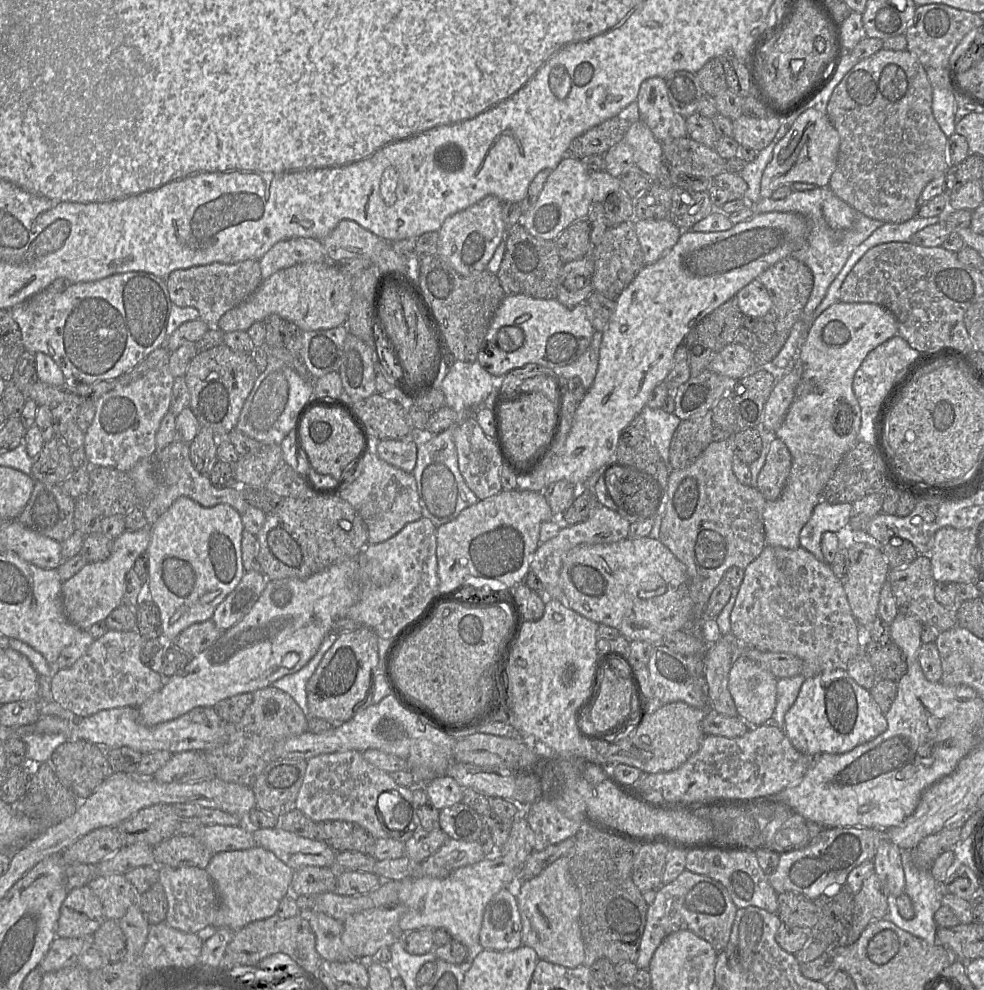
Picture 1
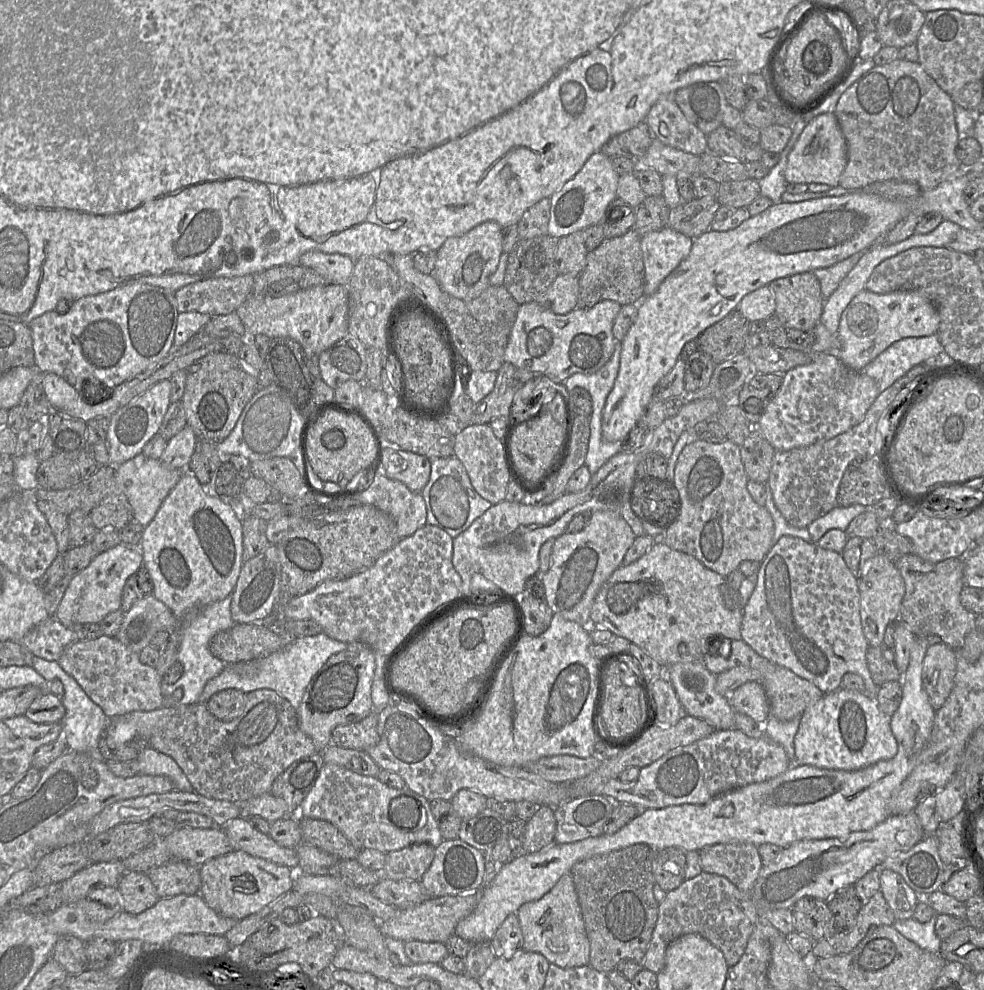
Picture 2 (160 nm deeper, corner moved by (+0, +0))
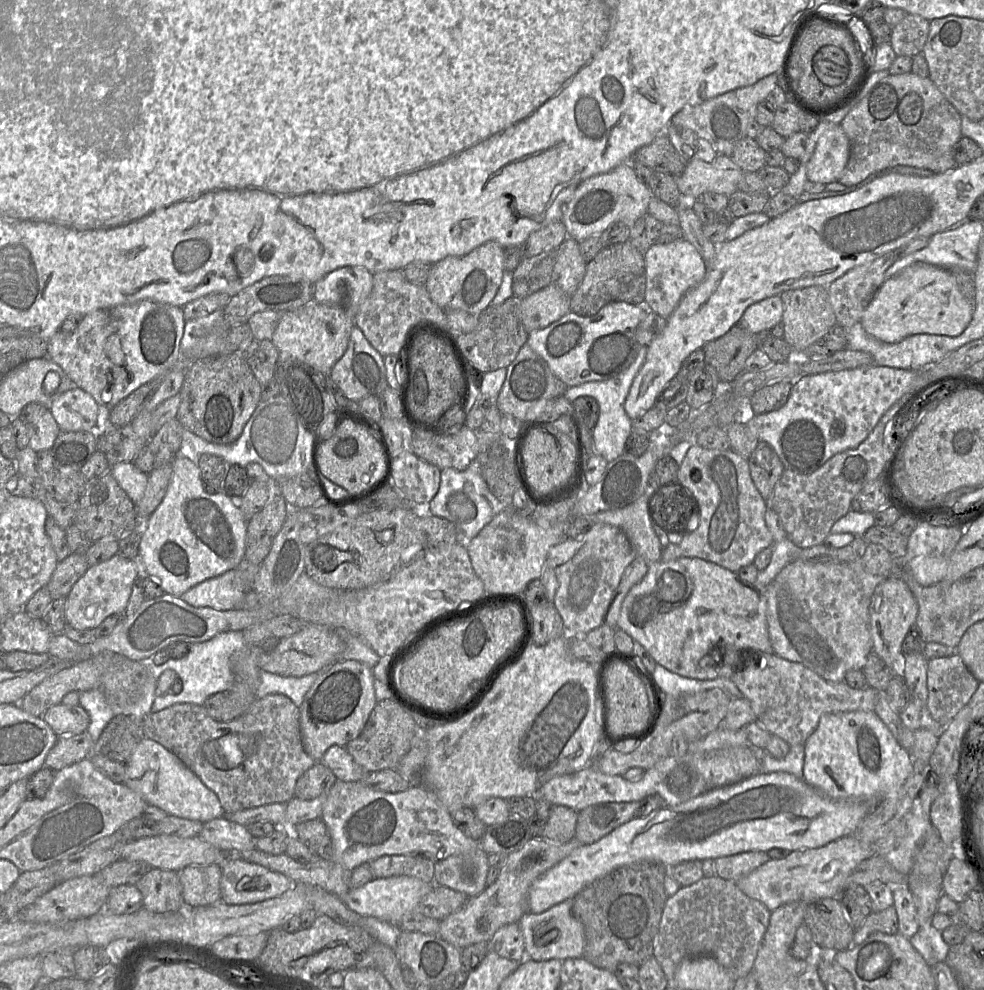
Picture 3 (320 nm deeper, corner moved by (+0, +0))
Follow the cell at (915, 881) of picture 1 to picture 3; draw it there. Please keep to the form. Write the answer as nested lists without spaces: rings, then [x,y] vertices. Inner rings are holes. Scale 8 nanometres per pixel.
[[[932,925],[919,927],[909,941],[930,967],[945,962],[950,946],[943,940],[942,931]]]

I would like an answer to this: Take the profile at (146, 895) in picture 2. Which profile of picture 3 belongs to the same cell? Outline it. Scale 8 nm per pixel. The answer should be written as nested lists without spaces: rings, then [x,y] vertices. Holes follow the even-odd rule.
[[[150,868],[135,885],[142,894],[143,909],[166,913],[184,906],[182,886],[173,870]]]

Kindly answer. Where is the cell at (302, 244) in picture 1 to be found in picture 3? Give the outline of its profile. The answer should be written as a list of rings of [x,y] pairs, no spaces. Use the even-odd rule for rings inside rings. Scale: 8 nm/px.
[[[344,266],[313,286],[315,302],[337,306],[354,319],[358,307],[371,293],[373,274],[365,268]]]

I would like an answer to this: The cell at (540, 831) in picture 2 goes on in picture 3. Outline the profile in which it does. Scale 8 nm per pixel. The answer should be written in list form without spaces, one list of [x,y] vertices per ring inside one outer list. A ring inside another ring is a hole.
[[[551,806],[542,838],[565,843],[574,838],[578,812],[566,806]]]

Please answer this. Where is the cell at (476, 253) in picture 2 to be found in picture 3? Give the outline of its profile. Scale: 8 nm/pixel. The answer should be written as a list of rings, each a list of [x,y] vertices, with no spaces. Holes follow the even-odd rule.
[[[488,241],[466,255],[448,256],[433,264],[425,287],[432,301],[445,312],[462,310],[478,316],[494,299],[503,273],[503,246]]]

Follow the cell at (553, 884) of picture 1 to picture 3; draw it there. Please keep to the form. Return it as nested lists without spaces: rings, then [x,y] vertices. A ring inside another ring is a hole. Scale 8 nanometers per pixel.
[[[567,899],[541,913],[525,913],[518,925],[522,931],[526,959],[546,961],[583,957],[585,947],[584,926],[573,912],[573,899]]]

